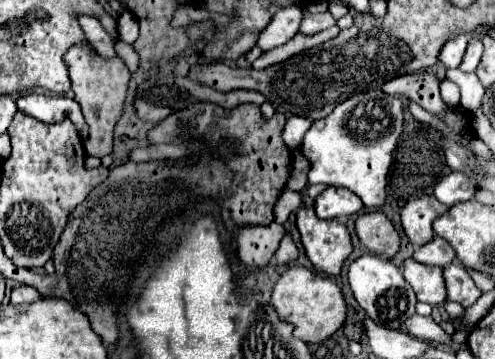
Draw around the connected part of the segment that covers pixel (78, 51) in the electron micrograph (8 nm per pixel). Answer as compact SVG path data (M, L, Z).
M72 46L64 58L68 62L68 72L72 78L72 92L74 100L80 104L82 114L86 118L86 124L90 126L90 136L84 142L84 148L90 156L106 156L112 154L112 136L114 136L114 126L118 124L120 116L124 114L124 100L128 94L128 82L130 82L130 72L126 64L116 56L116 58L102 58L98 54L90 54L90 46Z

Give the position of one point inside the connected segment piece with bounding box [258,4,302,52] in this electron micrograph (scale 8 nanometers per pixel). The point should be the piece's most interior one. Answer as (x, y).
(285, 22)

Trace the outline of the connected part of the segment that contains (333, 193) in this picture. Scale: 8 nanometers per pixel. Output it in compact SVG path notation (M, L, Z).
M328 186L316 200L314 200L314 210L318 218L340 218L340 216L350 216L356 214L364 208L362 200L346 190L346 188L336 188Z

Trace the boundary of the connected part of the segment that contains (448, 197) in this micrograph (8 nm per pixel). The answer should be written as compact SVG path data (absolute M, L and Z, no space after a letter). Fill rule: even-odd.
M450 172L448 176L444 176L436 186L434 186L434 196L446 204L448 208L458 204L458 202L466 202L472 200L476 194L476 186L468 180L466 174L460 172Z

